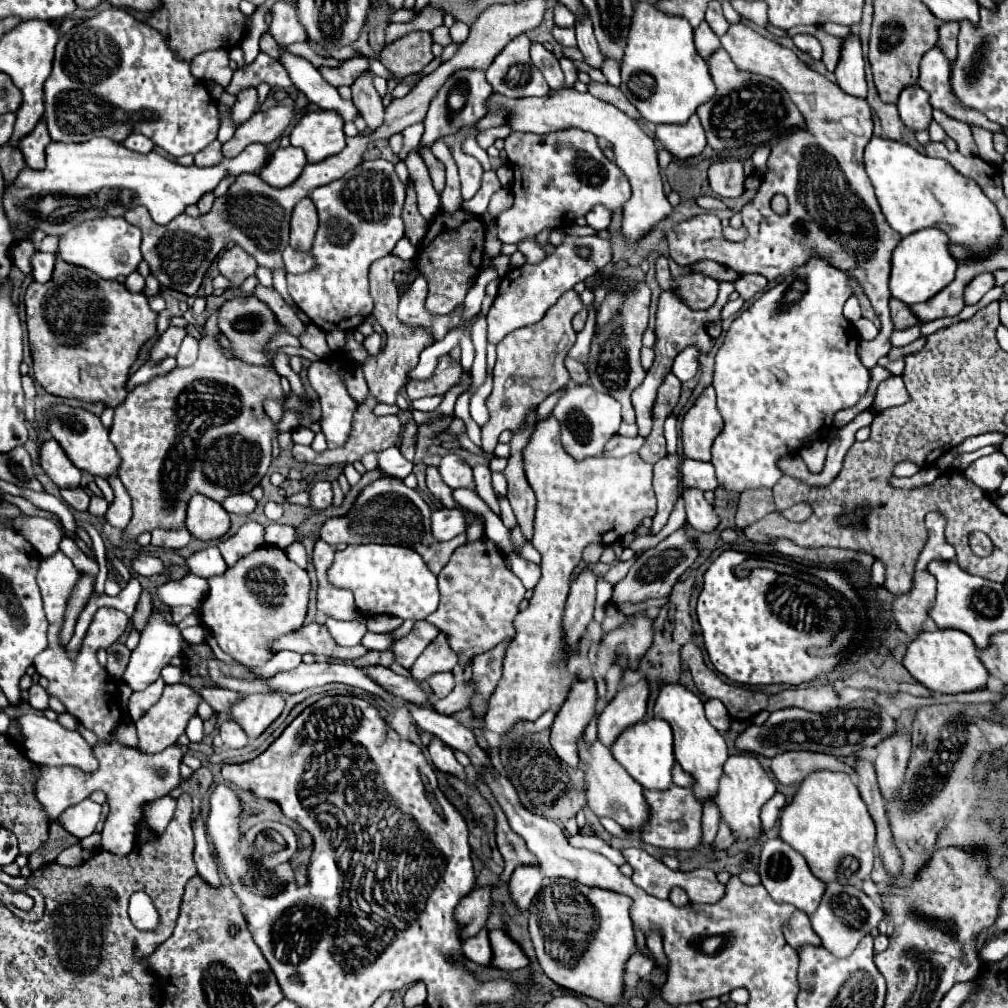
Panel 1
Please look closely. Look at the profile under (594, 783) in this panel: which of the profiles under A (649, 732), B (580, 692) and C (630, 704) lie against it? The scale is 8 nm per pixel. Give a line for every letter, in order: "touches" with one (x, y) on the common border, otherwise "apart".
A: touches (625, 769)
B: touches (577, 752)
C: touches (603, 743)

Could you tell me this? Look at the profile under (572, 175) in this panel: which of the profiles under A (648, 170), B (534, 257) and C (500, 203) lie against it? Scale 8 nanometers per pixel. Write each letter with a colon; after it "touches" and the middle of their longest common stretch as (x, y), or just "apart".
A: touches (559, 130)
B: touches (525, 237)
C: touches (511, 204)

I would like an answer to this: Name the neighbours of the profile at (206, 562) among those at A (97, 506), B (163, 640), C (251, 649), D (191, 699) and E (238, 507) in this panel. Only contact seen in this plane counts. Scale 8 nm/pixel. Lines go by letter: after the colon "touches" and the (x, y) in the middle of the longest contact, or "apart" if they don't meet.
A: apart
B: apart
C: touches (218, 574)
D: apart
E: apart

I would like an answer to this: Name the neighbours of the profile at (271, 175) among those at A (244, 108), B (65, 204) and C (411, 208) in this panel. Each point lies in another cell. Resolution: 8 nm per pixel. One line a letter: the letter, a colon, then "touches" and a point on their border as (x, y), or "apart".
A: apart
B: touches (263, 164)
C: apart

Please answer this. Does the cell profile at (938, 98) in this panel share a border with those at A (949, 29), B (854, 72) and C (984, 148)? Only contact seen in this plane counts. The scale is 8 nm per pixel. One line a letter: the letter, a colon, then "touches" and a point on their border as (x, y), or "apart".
A: touches (943, 54)
B: apart
C: touches (981, 127)

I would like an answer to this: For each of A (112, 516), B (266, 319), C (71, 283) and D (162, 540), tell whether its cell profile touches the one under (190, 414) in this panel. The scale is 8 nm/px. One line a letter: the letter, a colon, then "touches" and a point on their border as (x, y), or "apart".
A: touches (130, 498)
B: touches (242, 361)
C: touches (123, 400)
D: touches (167, 529)

